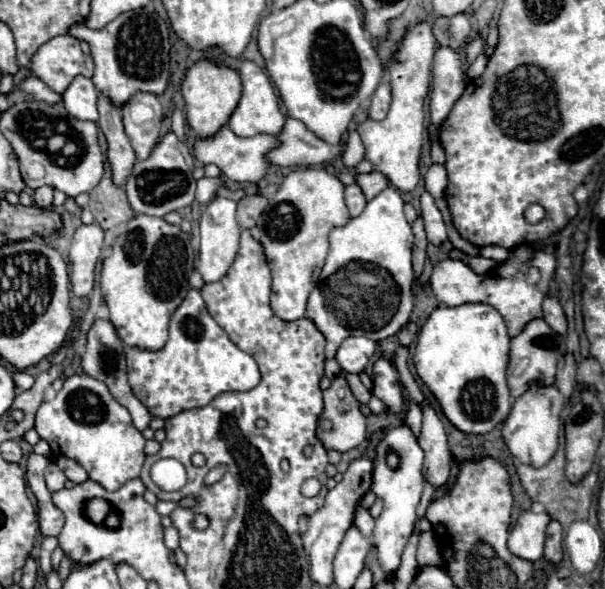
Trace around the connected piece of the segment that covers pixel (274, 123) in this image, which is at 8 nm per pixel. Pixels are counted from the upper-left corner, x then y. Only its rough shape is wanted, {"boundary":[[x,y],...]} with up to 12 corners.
{"boundary":[[241,61],[243,95],[229,119],[239,137],[279,135],[285,117],[271,79]]}

